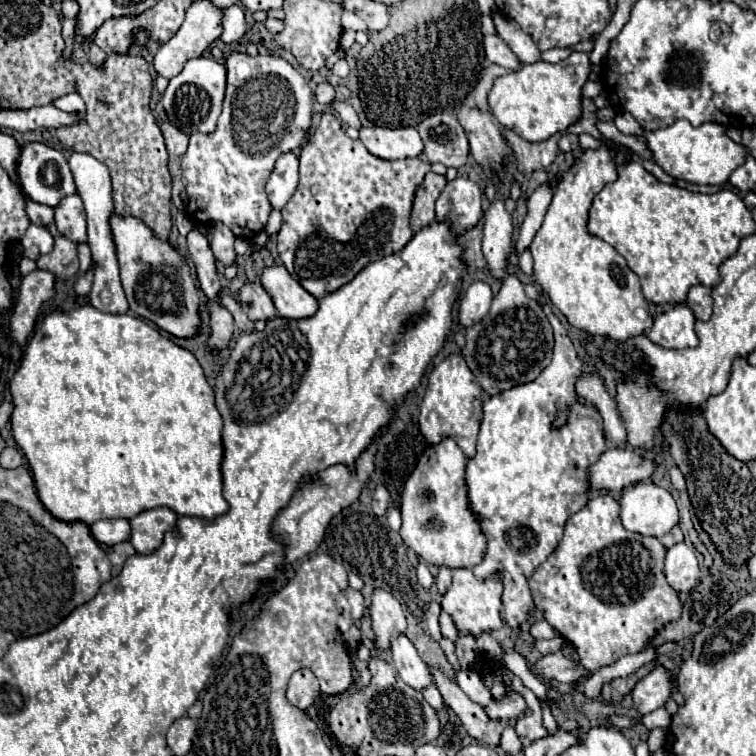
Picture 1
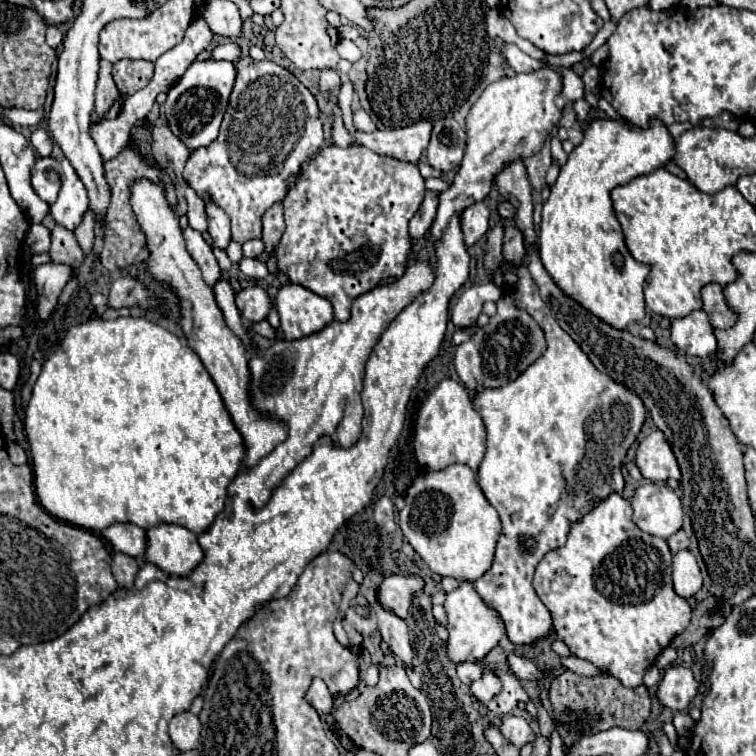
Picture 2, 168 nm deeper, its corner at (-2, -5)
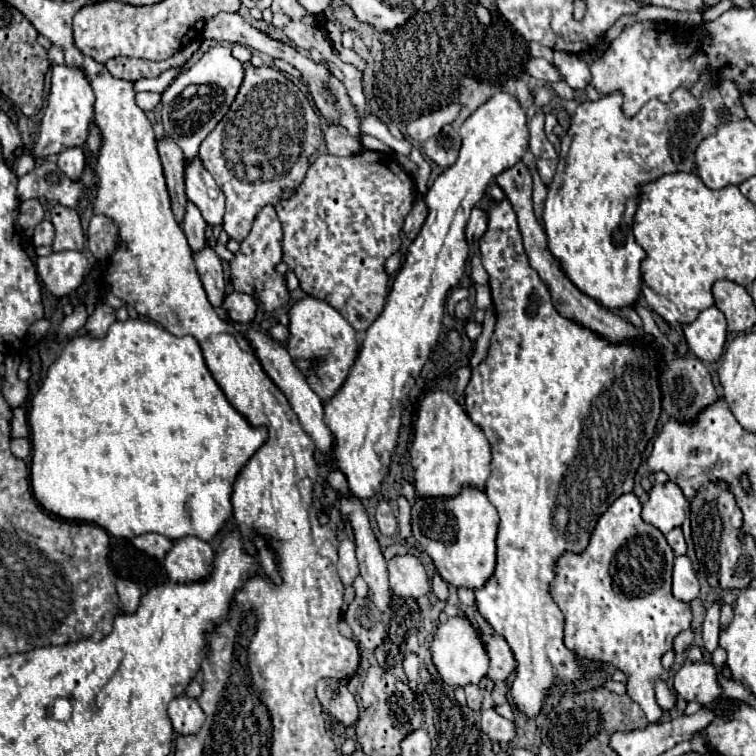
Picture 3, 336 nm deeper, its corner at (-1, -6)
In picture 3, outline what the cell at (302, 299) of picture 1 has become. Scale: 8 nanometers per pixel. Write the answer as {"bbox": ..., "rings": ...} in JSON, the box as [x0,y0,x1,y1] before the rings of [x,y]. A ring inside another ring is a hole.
{"bbox":[287,295,357,401],"rings":[[[305,295],[299,301],[295,301],[289,309],[287,351],[297,361],[299,369],[305,373],[311,389],[323,401],[327,401],[343,385],[343,381],[355,361],[355,355],[357,355],[355,329],[327,301]]]}

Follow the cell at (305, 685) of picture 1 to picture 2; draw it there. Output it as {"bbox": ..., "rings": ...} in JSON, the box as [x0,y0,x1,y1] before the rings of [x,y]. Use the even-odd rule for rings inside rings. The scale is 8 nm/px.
{"bbox":[308,678,334,712],"rings":[[[314,678],[312,680],[312,686],[308,688],[308,702],[318,710],[318,712],[330,712],[334,708],[334,698],[328,690],[328,686],[320,680],[320,678]]]}

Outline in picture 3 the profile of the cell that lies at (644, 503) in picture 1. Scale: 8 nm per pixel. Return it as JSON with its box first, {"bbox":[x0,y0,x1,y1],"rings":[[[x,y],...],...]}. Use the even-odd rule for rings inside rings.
{"bbox":[641,483,687,533],"rings":[[[655,483],[649,491],[647,501],[643,503],[641,517],[645,523],[653,525],[661,533],[669,533],[675,527],[681,527],[687,513],[687,499],[681,489],[673,483]]]}

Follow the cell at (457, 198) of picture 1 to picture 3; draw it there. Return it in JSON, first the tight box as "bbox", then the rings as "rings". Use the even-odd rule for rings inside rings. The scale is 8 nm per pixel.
{"bbox":[467,207,487,241],"rings":[[[475,207],[471,211],[471,217],[467,221],[467,241],[473,241],[473,239],[481,239],[483,233],[487,229],[487,213],[479,207]]]}

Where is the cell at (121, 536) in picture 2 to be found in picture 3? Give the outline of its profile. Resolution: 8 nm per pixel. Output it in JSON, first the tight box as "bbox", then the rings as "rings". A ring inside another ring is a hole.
{"bbox":[131,533,171,559],"rings":[[[157,533],[137,535],[137,537],[131,539],[131,543],[133,543],[139,551],[143,551],[143,553],[147,553],[147,555],[151,555],[151,557],[157,557],[157,559],[163,559],[165,553],[167,553],[169,547],[171,547],[171,539],[167,539],[167,537],[163,537],[163,535],[157,535]]]}

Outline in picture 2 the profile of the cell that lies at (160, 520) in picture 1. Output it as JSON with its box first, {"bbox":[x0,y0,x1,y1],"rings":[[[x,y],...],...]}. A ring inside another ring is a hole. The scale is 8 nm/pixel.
{"bbox":[146,524,204,576],"rings":[[[158,524],[146,532],[146,562],[176,576],[186,576],[204,558],[198,536],[176,524]]]}

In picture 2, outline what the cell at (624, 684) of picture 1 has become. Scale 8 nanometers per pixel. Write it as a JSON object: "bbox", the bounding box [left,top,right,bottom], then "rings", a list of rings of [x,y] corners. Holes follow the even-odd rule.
{"bbox":[550,670,652,748],"rings":[[[570,670],[552,678],[550,702],[554,706],[554,730],[560,734],[566,748],[572,748],[576,740],[580,740],[580,736],[608,730],[614,726],[638,730],[646,724],[652,710],[652,698],[646,686],[624,688],[614,676],[582,678]]]}

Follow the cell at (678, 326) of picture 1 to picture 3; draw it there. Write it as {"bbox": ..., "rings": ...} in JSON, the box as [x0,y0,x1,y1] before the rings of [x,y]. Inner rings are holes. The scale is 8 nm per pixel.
{"bbox":[683,307,727,363],"rings":[[[709,307],[697,315],[697,319],[683,327],[685,341],[693,355],[705,363],[715,363],[727,339],[727,323],[717,307]]]}

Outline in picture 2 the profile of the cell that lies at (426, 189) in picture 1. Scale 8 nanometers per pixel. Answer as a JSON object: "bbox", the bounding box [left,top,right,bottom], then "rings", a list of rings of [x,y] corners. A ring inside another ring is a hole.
{"bbox":[410,190,438,240],"rings":[[[426,190],[426,196],[424,196],[424,202],[422,202],[420,210],[418,210],[416,216],[410,220],[410,236],[412,236],[414,240],[426,236],[426,232],[428,232],[430,226],[432,226],[434,216],[436,216],[436,208],[438,208],[438,194],[432,192],[432,190]]]}

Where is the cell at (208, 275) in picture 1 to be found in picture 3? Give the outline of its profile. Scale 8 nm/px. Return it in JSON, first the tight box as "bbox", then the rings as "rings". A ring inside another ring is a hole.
{"bbox":[183,203,207,251],"rings":[[[187,203],[187,213],[183,219],[183,233],[187,237],[191,251],[201,251],[205,247],[205,227],[207,223],[203,221],[199,209],[193,203]]]}

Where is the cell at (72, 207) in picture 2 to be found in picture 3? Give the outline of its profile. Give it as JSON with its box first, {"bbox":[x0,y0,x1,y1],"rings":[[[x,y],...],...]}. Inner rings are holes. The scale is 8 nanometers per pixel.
{"bbox":[57,149,85,181],"rings":[[[67,149],[67,151],[59,153],[57,165],[71,181],[79,181],[81,173],[83,173],[83,167],[85,167],[85,153],[83,153],[83,149]]]}

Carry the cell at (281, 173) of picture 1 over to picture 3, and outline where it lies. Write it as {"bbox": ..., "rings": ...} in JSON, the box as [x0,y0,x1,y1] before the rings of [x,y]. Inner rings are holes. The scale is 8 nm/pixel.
{"bbox":[231,207,287,311],"rings":[[[263,207],[255,221],[253,229],[247,239],[243,239],[241,249],[235,253],[235,259],[231,261],[231,281],[235,291],[251,293],[261,299],[265,305],[265,311],[277,311],[287,303],[287,287],[281,273],[275,271],[275,265],[281,261],[281,239],[283,231],[279,229],[279,219],[273,207]]]}

